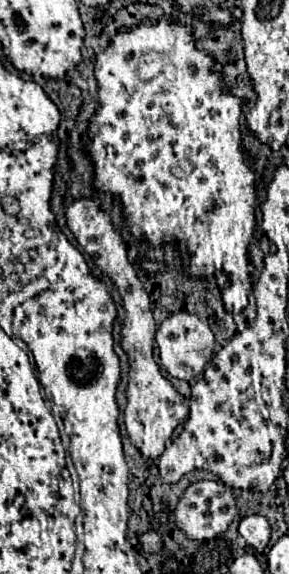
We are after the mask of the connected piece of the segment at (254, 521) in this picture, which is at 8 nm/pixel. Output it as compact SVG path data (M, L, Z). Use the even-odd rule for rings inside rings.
M249 515L243 517L239 523L239 535L247 541L249 547L263 551L271 537L271 525L263 515Z

